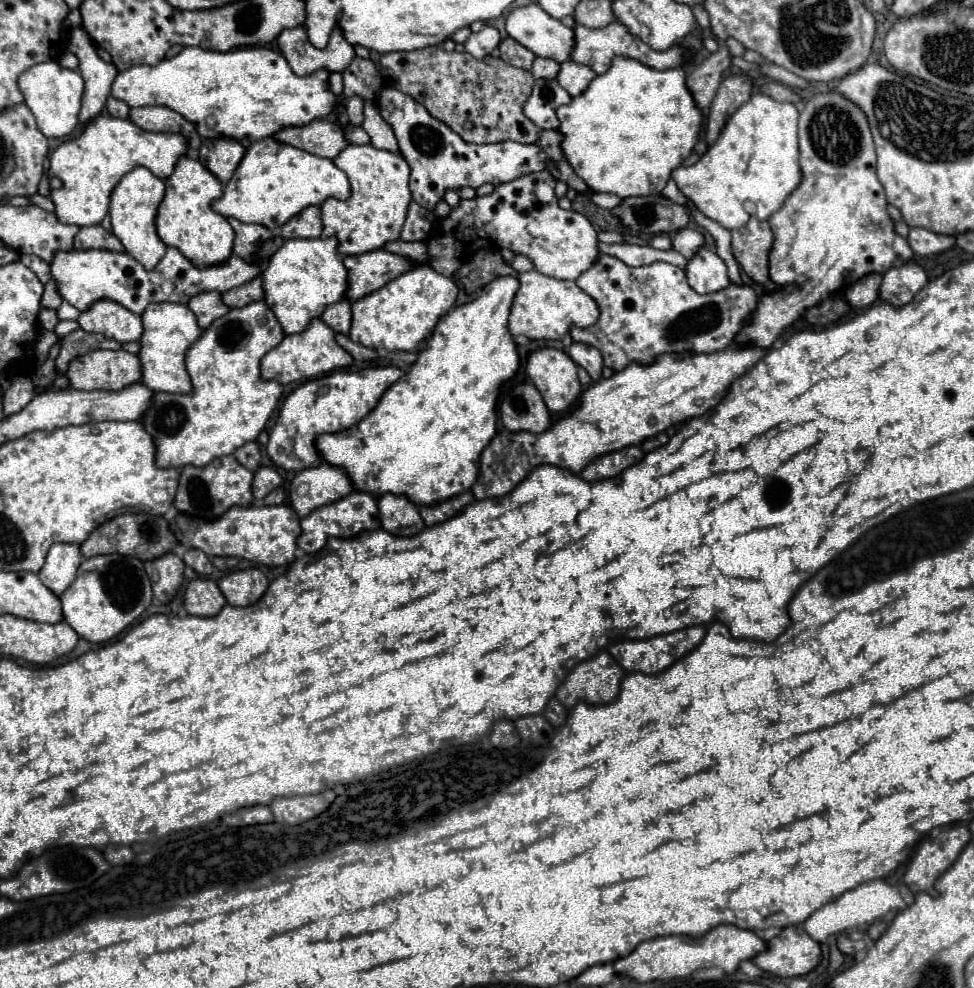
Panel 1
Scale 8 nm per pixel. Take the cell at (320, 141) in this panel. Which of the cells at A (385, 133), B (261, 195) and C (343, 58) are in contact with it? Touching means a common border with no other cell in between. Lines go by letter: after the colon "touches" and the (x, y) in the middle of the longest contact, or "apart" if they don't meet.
A: apart
B: touches (301, 149)
C: apart

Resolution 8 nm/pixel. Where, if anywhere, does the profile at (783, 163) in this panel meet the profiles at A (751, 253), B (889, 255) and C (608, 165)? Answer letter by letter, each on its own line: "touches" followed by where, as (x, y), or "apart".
A: touches (748, 221)
B: touches (796, 185)
C: touches (672, 171)

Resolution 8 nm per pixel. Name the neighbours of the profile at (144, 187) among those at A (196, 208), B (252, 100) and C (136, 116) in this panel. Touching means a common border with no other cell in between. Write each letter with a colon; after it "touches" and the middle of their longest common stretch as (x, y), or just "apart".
A: touches (156, 215)
B: apart
C: apart

